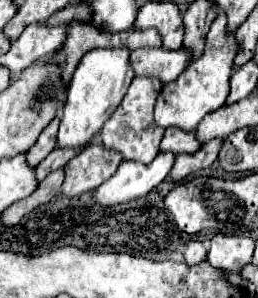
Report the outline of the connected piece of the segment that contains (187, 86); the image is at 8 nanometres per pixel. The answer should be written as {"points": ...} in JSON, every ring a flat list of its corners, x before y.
{"points":[[216,16,216,20,210,26,210,32,206,36,206,48,200,60,196,60,194,64,190,64,174,82,166,84,156,100,156,108,154,108,154,122,160,128,180,128,184,132,194,132,196,126,200,124,200,120,218,110,224,102,226,96,230,92,228,80,232,76,232,60,234,60,234,52,236,52,238,44,234,40,234,36,226,36,226,18,224,16]]}

